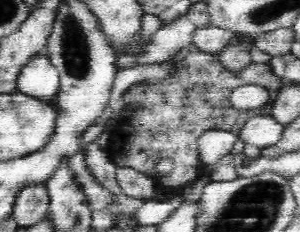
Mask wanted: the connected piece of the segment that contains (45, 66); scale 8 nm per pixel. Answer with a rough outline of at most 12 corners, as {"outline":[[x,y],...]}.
{"outline":[[45,53],[29,58],[17,90],[53,102],[58,69]]}

